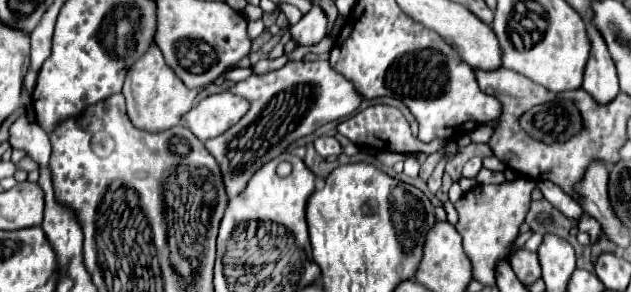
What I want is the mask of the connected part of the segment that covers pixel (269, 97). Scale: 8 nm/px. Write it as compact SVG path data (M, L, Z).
M327 60L287 62L279 70L251 74L247 80L237 82L229 90L237 96L245 96L251 102L251 108L225 134L205 142L205 148L221 166L229 198L237 196L237 192L241 192L241 188L249 182L249 176L253 176L253 172L269 160L283 154L293 140L315 132L317 122L323 126L351 116L363 102L363 96L357 92L355 84L335 72Z

